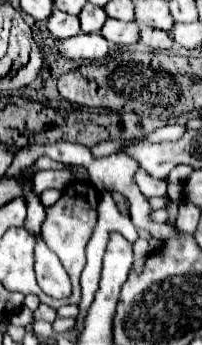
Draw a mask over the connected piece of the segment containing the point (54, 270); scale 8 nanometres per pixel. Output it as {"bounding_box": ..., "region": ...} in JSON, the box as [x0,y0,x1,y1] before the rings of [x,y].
{"bounding_box":[36,234,70,298],"region":[[[40,234],[36,238],[36,278],[38,286],[52,298],[70,296],[70,278],[62,268],[58,256],[48,250]]]}

